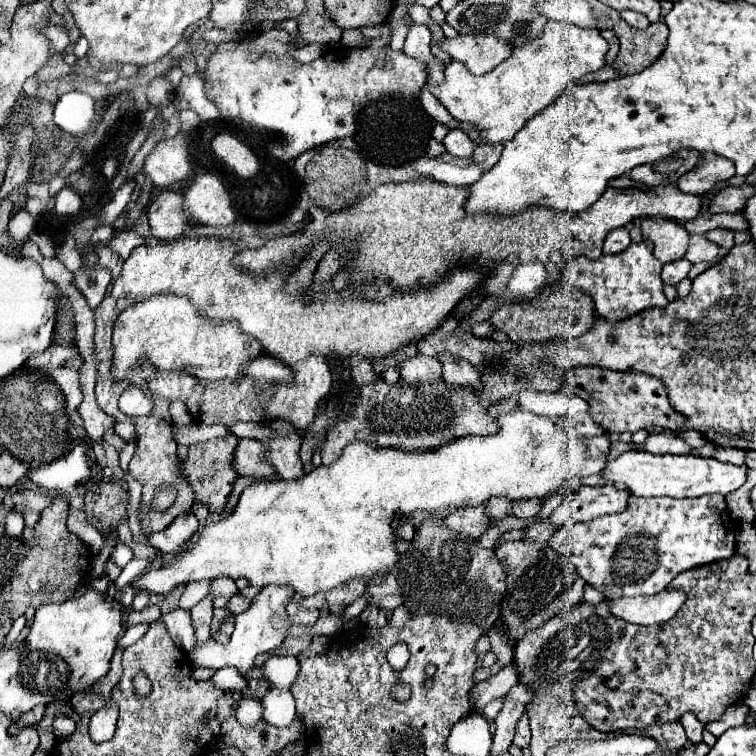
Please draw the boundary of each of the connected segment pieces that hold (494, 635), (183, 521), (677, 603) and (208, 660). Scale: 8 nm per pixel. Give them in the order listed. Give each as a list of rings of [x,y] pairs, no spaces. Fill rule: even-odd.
[[[490,629],[488,637],[490,637],[490,647],[492,647],[490,651],[496,655],[496,661],[502,667],[510,665],[512,663],[512,647],[508,645],[508,639],[502,633],[498,633],[496,629]]]
[[[192,511],[178,515],[164,531],[150,533],[148,539],[152,547],[170,553],[170,555],[180,555],[186,549],[186,543],[198,529],[198,519]]]
[[[666,589],[650,597],[622,597],[610,601],[610,613],[616,619],[634,625],[654,625],[670,621],[682,607],[686,593],[680,589]]]
[[[268,585],[264,587],[250,603],[250,607],[234,617],[234,633],[230,637],[228,643],[220,645],[214,639],[210,639],[208,643],[196,647],[194,651],[190,651],[190,659],[192,659],[193,668],[213,668],[215,670],[220,667],[236,667],[242,675],[254,667],[254,659],[258,653],[266,653],[266,651],[274,651],[282,645],[286,631],[288,631],[288,613],[286,613],[286,605],[290,603],[294,595],[292,587],[282,587],[282,585]]]

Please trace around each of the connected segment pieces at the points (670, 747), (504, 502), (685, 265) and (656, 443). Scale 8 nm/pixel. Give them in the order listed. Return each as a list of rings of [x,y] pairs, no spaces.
[[[680,721],[664,723],[660,727],[650,727],[650,729],[644,730],[643,734],[652,737],[652,739],[658,739],[658,743],[660,743],[658,749],[660,751],[670,751],[670,753],[680,751],[688,741]]]
[[[494,497],[494,499],[490,499],[486,503],[486,515],[490,519],[502,519],[502,517],[510,515],[510,507],[512,507],[510,499],[506,499],[506,497]]]
[[[688,259],[672,261],[670,265],[664,265],[664,267],[662,267],[662,281],[664,281],[664,283],[670,283],[670,285],[676,285],[676,283],[680,283],[682,279],[688,277],[690,267],[692,267],[692,263],[690,263]]]
[[[662,431],[658,435],[648,435],[644,441],[644,449],[650,453],[668,453],[668,455],[688,455],[692,453],[692,447],[680,437],[680,433]]]

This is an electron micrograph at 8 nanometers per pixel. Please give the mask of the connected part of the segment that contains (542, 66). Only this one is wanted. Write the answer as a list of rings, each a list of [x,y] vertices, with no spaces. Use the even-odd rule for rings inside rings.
[[[550,21],[542,37],[526,43],[524,47],[516,47],[506,61],[486,75],[472,75],[462,63],[452,61],[444,71],[444,83],[432,87],[432,93],[456,121],[468,121],[482,131],[480,135],[484,143],[502,143],[512,139],[532,115],[550,105],[582,75],[604,67],[606,53],[608,43],[598,29],[582,29]]]

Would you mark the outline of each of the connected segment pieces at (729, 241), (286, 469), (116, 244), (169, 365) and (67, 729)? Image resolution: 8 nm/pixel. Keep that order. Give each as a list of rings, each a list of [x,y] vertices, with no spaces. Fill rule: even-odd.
[[[716,229],[716,231],[708,231],[706,239],[710,239],[712,243],[716,243],[718,247],[724,249],[732,249],[734,247],[734,233],[730,229]]]
[[[276,433],[274,439],[266,443],[266,449],[268,449],[266,457],[276,467],[282,479],[298,479],[302,475],[302,461],[298,457],[300,443],[302,439],[298,433],[292,433],[292,435]]]
[[[116,231],[112,235],[108,247],[114,253],[118,253],[122,259],[128,259],[130,253],[132,253],[132,249],[138,247],[138,245],[142,245],[142,243],[144,243],[144,239],[136,231]]]
[[[154,295],[148,301],[140,301],[124,309],[114,325],[112,349],[112,377],[116,381],[136,377],[142,385],[128,387],[138,387],[150,397],[152,393],[148,389],[148,382],[157,372],[186,371],[204,381],[226,377],[238,379],[240,367],[262,353],[258,339],[242,333],[238,323],[210,323],[198,315],[190,299],[178,295]]]
[[[61,715],[54,720],[53,727],[57,741],[61,741],[75,731],[76,723],[71,718]]]

